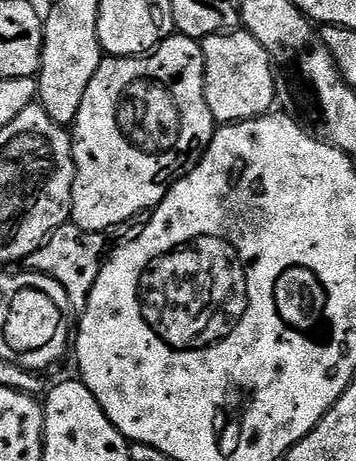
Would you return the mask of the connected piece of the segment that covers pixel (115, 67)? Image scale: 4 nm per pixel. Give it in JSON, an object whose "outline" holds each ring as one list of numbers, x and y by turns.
{"outline":[[174,33,155,49,154,52,140,56,138,58,113,58,108,57,97,68,93,80,89,80,89,88,85,88,85,100,81,100,81,108,77,112,73,123,73,141,71,151,75,168,73,171,73,181,70,183,73,188,73,200,71,201,70,221,76,226,86,230,98,230,108,232,114,226,119,226,122,222,127,222,130,218,138,216,142,210,146,212,154,211,168,190,171,183,180,176,192,170,196,164,202,160,203,153,211,146,211,141,217,129,215,117,209,112,209,104,205,100,205,64,203,63,203,47,196,39,186,38,184,34]]}

